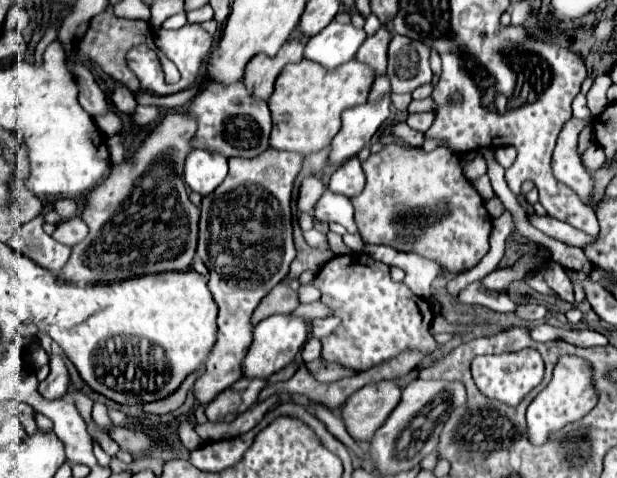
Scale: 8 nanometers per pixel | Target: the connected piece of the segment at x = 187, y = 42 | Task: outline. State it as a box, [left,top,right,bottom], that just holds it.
[141,24,211,96]

